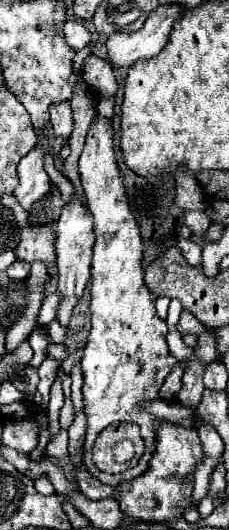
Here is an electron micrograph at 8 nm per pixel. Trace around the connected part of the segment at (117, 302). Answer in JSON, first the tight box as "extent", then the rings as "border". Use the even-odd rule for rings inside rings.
{"extent":[78,117,180,487],"border":[[[104,117],[92,119],[86,135],[86,145],[78,161],[82,187],[86,191],[88,207],[94,215],[94,257],[92,257],[92,289],[90,289],[90,315],[92,329],[88,333],[88,345],[80,363],[84,375],[84,415],[86,415],[86,441],[84,441],[84,465],[88,473],[110,487],[132,481],[148,471],[148,463],[156,451],[156,429],[164,419],[140,409],[146,401],[160,401],[159,391],[168,369],[180,365],[170,355],[166,343],[166,321],[156,315],[156,295],[144,285],[142,271],[142,239],[138,223],[126,203],[122,175],[116,165],[112,143],[112,121]],[[114,421],[130,421],[140,427],[144,439],[144,455],[134,469],[118,475],[100,473],[92,463],[92,445],[102,429]]]}

